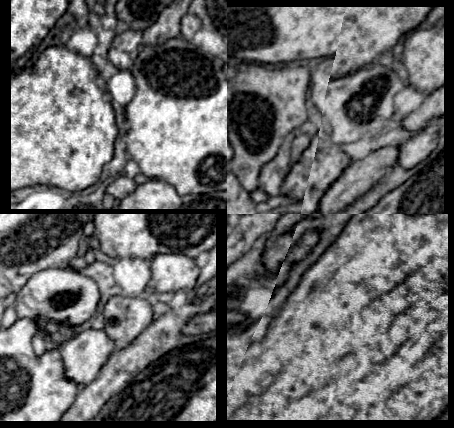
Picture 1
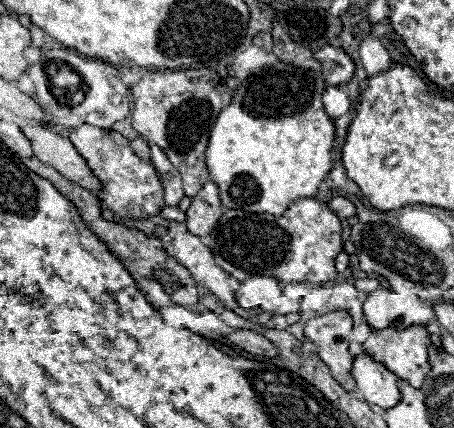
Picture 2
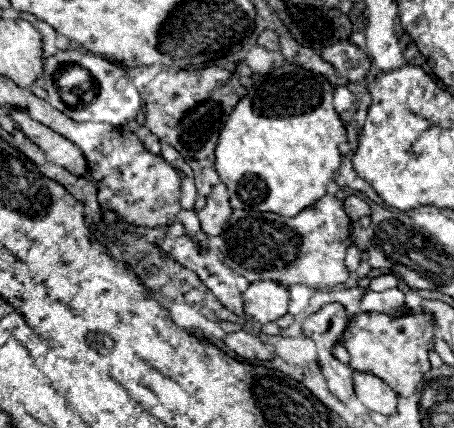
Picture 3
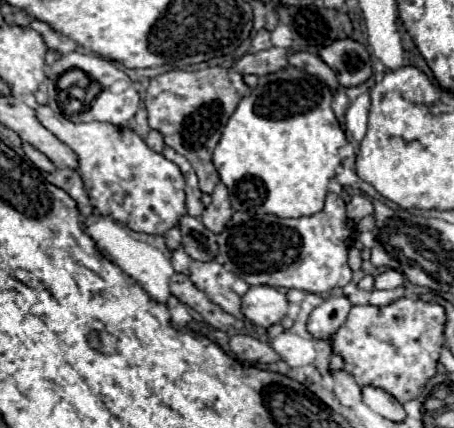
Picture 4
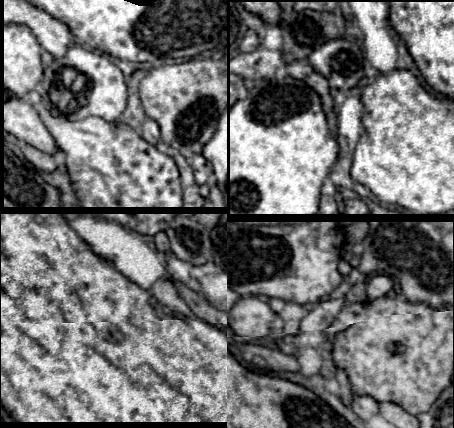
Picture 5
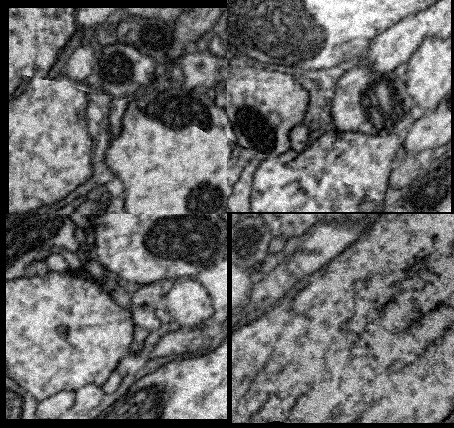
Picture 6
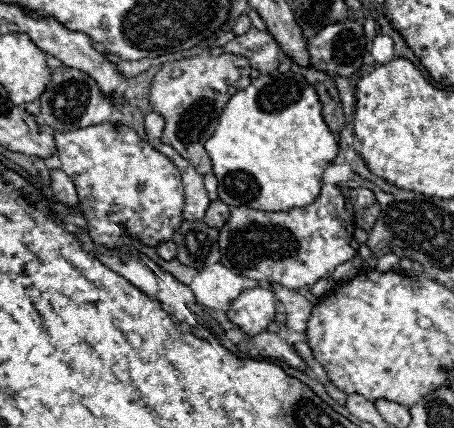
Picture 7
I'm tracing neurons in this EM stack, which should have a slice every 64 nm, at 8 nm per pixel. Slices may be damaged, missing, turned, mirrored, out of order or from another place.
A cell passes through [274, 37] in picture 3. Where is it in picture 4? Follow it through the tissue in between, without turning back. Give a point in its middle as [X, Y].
[263, 40]

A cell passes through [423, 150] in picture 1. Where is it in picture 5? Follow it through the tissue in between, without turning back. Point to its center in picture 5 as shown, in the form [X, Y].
[43, 161]

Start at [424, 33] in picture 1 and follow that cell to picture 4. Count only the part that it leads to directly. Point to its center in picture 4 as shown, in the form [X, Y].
[20, 53]

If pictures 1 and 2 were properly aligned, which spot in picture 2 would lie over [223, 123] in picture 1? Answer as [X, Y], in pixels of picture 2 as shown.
[235, 141]

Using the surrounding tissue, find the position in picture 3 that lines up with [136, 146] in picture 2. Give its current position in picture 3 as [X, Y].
[145, 145]

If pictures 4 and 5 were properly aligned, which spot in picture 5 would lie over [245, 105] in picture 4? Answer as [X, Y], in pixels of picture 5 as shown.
[237, 108]

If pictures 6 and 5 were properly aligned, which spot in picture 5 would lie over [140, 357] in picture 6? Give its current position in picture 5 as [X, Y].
[319, 375]

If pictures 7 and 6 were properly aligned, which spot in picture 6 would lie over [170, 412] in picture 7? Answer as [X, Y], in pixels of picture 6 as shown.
[286, 393]

